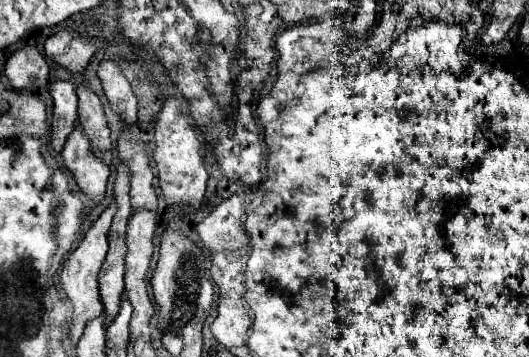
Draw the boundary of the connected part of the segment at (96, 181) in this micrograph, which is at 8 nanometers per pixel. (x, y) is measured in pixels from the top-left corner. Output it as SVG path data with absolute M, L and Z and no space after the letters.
M76 120L76 126L60 154L66 168L74 174L78 186L94 202L100 202L106 192L110 168L102 158L96 158L96 154L92 154L92 146L84 138L84 130L80 130L80 120Z

